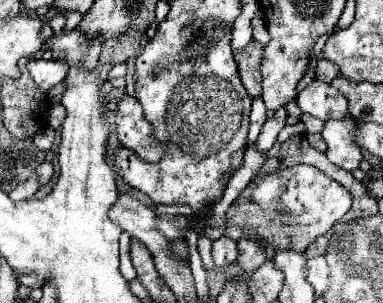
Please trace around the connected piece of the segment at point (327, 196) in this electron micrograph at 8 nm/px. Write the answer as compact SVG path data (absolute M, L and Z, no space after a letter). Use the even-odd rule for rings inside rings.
M300 164L256 178L238 196L226 218L240 228L252 228L274 248L296 246L296 250L306 250L306 246L326 234L350 210L350 206L352 198L344 186L308 164ZM280 214L290 214L294 220L284 222Z

